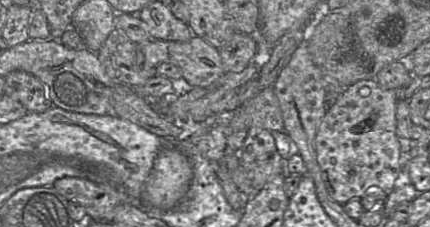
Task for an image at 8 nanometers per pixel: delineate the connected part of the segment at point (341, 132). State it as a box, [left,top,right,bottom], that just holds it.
[315,79,404,205]

